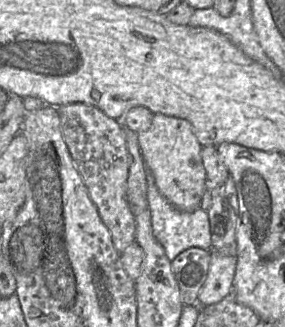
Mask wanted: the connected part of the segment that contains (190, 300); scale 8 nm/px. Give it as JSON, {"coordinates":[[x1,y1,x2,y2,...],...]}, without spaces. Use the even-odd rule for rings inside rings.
{"coordinates":[[193,247,181,252,171,261,171,269,184,305,196,305,208,275,210,259,210,250]]}

